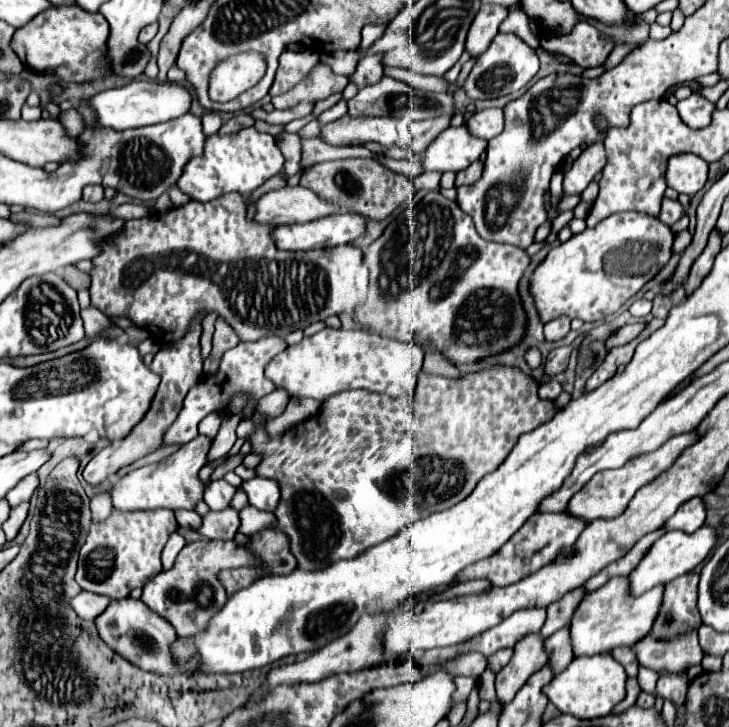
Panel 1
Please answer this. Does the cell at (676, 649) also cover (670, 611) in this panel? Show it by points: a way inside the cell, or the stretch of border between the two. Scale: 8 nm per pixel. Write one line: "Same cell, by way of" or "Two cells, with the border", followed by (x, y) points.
Two cells, with the border (650, 634), (654, 639), (671, 641), (680, 638), (682, 635), (686, 635), (688, 631), (698, 631)

